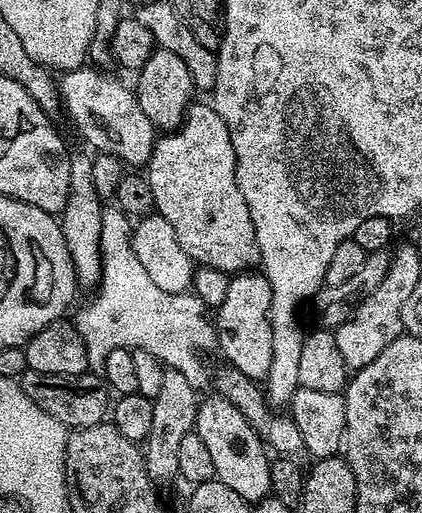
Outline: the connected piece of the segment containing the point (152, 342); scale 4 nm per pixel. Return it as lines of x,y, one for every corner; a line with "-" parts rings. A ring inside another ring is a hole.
117,206
104,207
101,214
101,278
98,288
90,293
91,301
73,316
75,329
81,334
81,342
85,342
85,354
87,355
87,367
92,373
102,373
105,366
105,358
109,358
112,350
118,348
150,348
159,350
164,344
167,348
184,348
187,353
183,356
181,371
185,378
192,382
200,382
207,376
207,368
197,353
191,352
199,348
209,336
209,312
198,296
190,291
166,292
161,286
153,283
153,278
141,267
141,261
137,254
133,254
133,242
131,241
132,217
126,216

